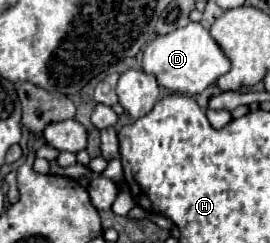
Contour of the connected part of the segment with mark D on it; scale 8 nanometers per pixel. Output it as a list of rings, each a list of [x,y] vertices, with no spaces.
[[[190,22],[166,36],[156,36],[144,50],[142,70],[154,74],[160,86],[172,92],[194,96],[216,84],[216,80],[230,70],[230,60],[202,24]]]

